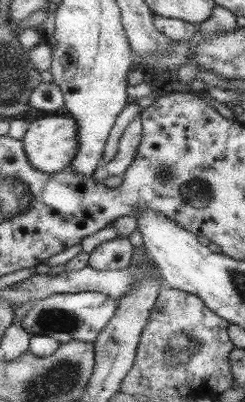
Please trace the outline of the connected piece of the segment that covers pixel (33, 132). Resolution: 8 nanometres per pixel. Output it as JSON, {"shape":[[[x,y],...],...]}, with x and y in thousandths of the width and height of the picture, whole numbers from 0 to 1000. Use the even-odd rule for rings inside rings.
{"shape":[[[261,281],[127,303],[98,356],[135,413],[192,433],[233,433],[286,415],[310,393],[318,306]]]}

